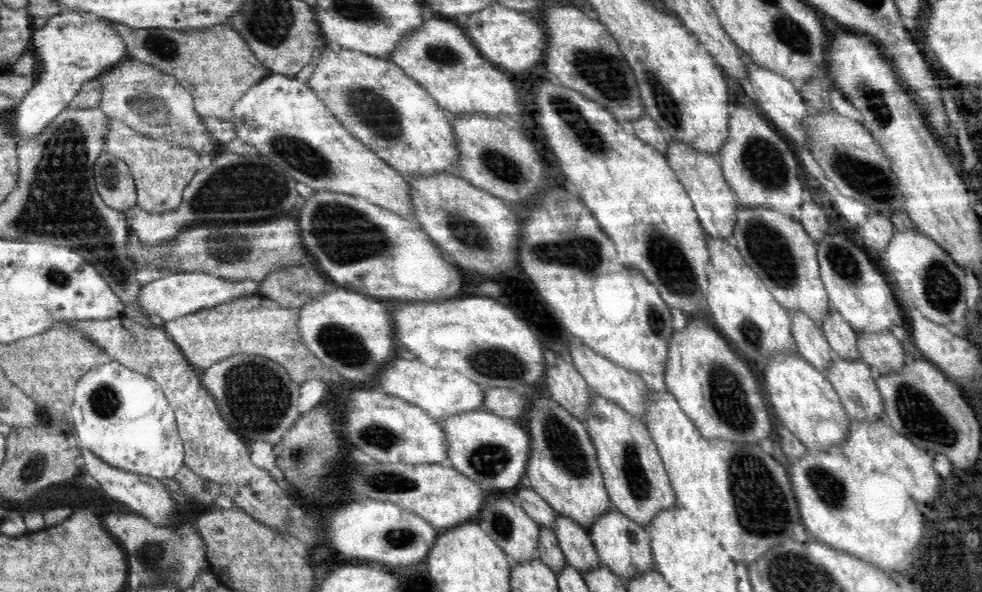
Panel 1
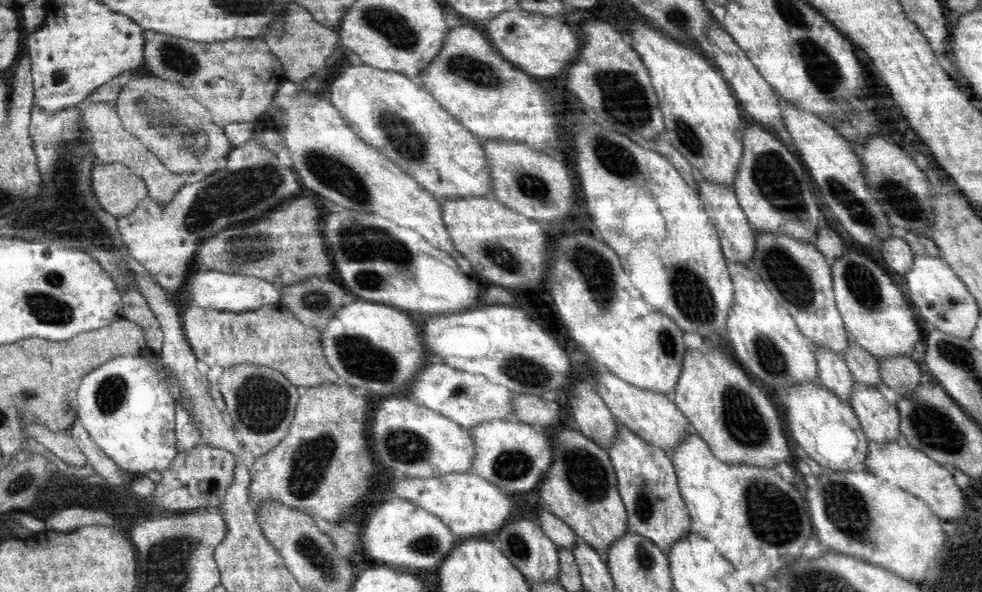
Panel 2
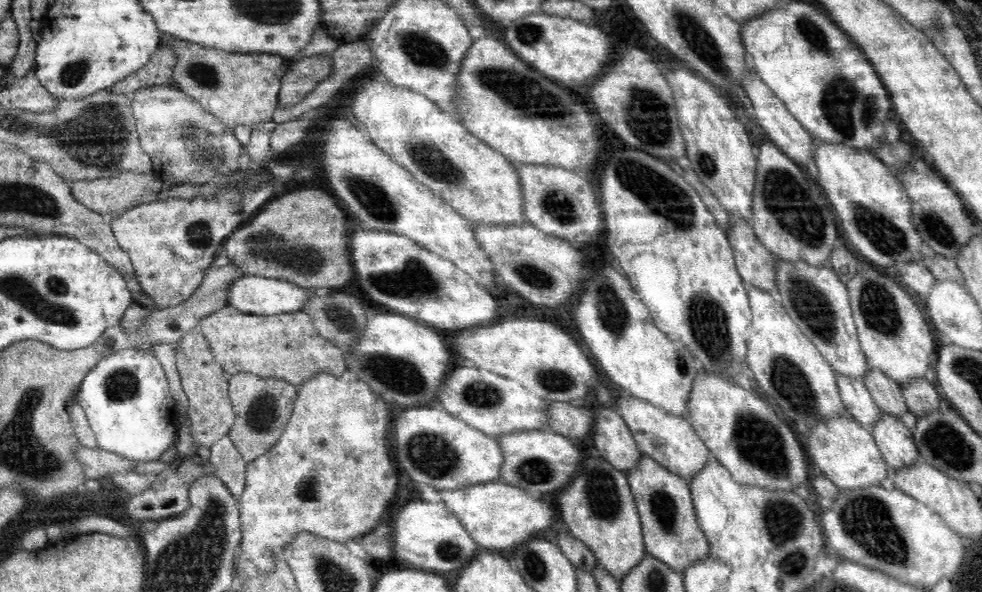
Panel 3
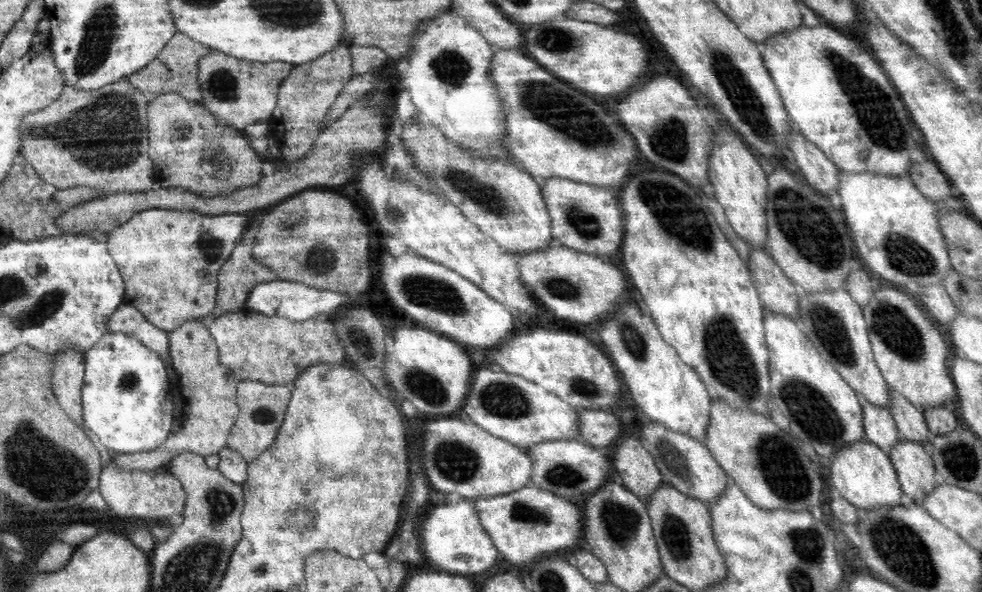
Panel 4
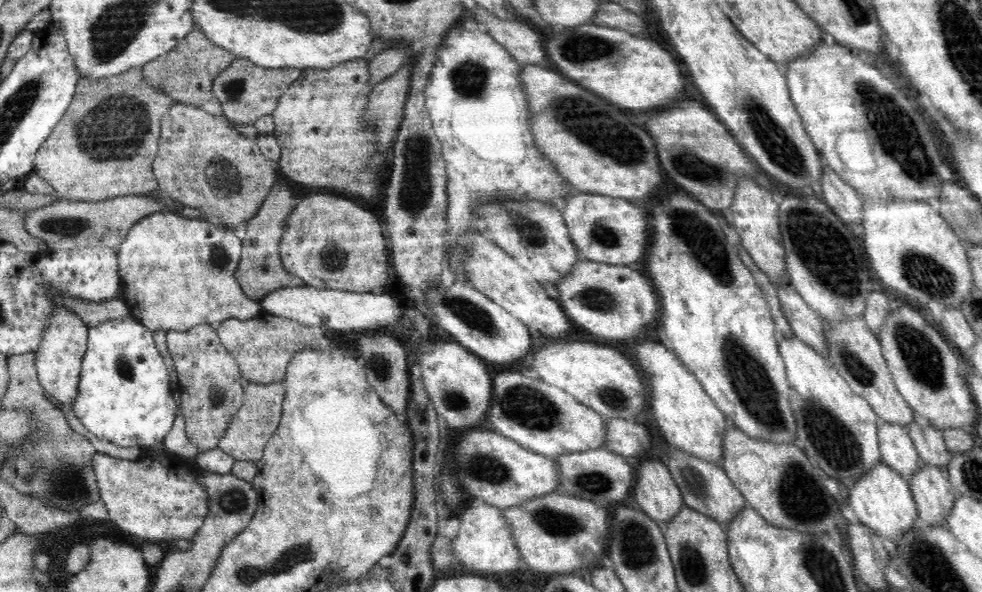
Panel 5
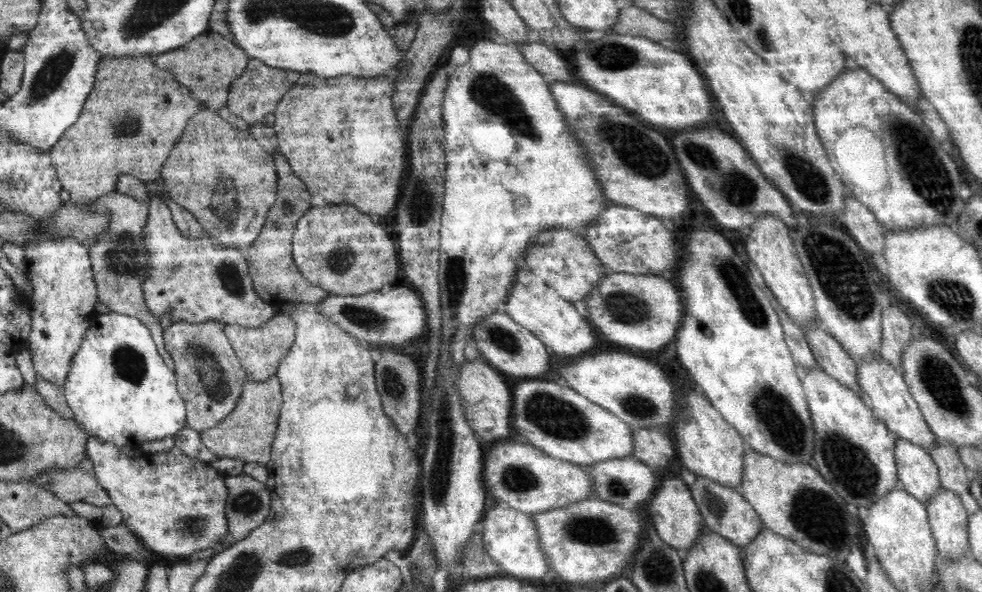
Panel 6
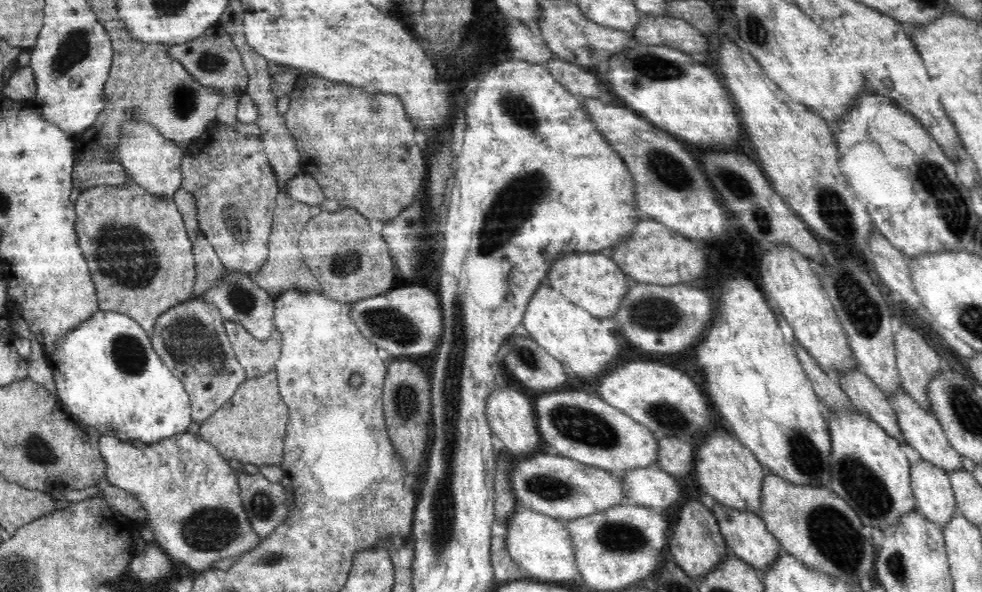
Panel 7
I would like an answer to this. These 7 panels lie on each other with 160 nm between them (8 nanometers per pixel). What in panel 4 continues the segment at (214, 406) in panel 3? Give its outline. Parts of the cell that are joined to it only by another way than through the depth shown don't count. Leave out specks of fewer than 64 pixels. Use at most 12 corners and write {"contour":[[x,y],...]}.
{"contour":[[209,327],[169,332],[182,426],[152,451],[109,457],[154,470],[227,446],[239,384]]}

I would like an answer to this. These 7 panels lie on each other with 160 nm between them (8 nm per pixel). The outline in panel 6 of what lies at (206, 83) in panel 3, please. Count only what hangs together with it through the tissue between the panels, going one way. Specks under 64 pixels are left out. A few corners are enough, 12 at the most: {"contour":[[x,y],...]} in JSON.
{"contour":[[246,59],[226,106],[250,125],[274,113],[301,73]]}

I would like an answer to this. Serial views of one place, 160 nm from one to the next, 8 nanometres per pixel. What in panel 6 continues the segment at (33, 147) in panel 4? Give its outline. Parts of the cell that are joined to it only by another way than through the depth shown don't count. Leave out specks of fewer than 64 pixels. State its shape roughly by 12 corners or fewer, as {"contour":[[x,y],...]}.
{"contour":[[150,55],[103,57],[50,149],[76,206],[143,183],[203,107]]}

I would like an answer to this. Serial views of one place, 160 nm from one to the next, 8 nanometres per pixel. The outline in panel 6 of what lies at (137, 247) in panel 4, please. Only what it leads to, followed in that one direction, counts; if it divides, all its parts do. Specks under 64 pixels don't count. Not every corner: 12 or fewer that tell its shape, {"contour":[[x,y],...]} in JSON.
{"contour":[[160,177],[145,227],[158,319],[258,328],[280,314],[247,254],[180,235]]}

